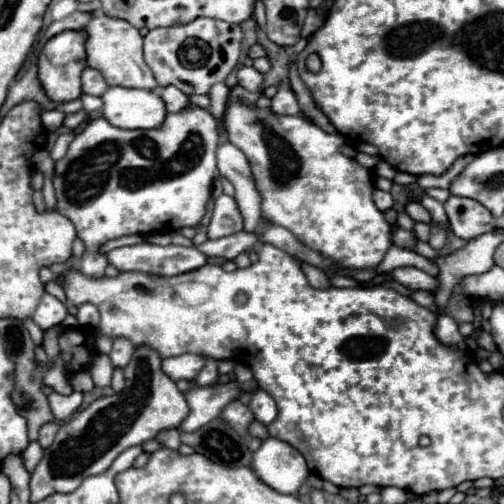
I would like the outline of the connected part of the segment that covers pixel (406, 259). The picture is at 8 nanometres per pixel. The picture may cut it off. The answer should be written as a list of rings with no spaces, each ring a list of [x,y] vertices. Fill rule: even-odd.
[[[391,246],[385,254],[385,258],[381,260],[381,264],[377,266],[379,272],[391,272],[393,268],[401,268],[401,266],[415,266],[419,270],[425,270],[431,276],[439,276],[439,268],[427,260],[425,256],[419,256],[417,252],[411,250],[403,250],[399,246]]]

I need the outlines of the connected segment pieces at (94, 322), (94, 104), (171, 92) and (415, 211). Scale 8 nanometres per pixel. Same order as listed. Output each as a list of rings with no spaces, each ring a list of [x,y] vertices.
[[[81,304],[79,314],[77,314],[77,322],[79,322],[79,326],[97,328],[99,326],[99,310],[93,304]]]
[[[83,94],[81,96],[81,102],[83,102],[83,108],[87,112],[93,112],[93,110],[101,110],[103,108],[103,100],[99,96],[91,96],[91,94]]]
[[[175,86],[163,88],[161,92],[163,92],[163,100],[165,100],[165,104],[167,104],[167,110],[169,110],[171,114],[177,114],[177,112],[181,112],[181,110],[185,110],[185,108],[191,106],[189,98],[187,98],[183,92],[179,92],[179,88],[175,88]]]
[[[409,202],[409,204],[405,206],[405,212],[407,212],[415,222],[425,222],[425,224],[431,222],[429,212],[427,212],[419,202]]]

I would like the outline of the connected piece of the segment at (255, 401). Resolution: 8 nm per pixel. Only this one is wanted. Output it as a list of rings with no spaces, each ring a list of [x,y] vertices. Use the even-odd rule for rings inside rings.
[[[261,388],[253,390],[251,392],[251,402],[249,402],[249,410],[253,412],[253,416],[263,422],[263,424],[269,424],[275,420],[277,416],[277,406],[275,406],[275,400]]]

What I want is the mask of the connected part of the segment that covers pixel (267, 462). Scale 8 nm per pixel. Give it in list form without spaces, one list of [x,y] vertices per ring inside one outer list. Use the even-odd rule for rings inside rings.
[[[265,438],[253,454],[253,472],[273,490],[295,494],[309,476],[309,468],[299,450],[279,438]]]

